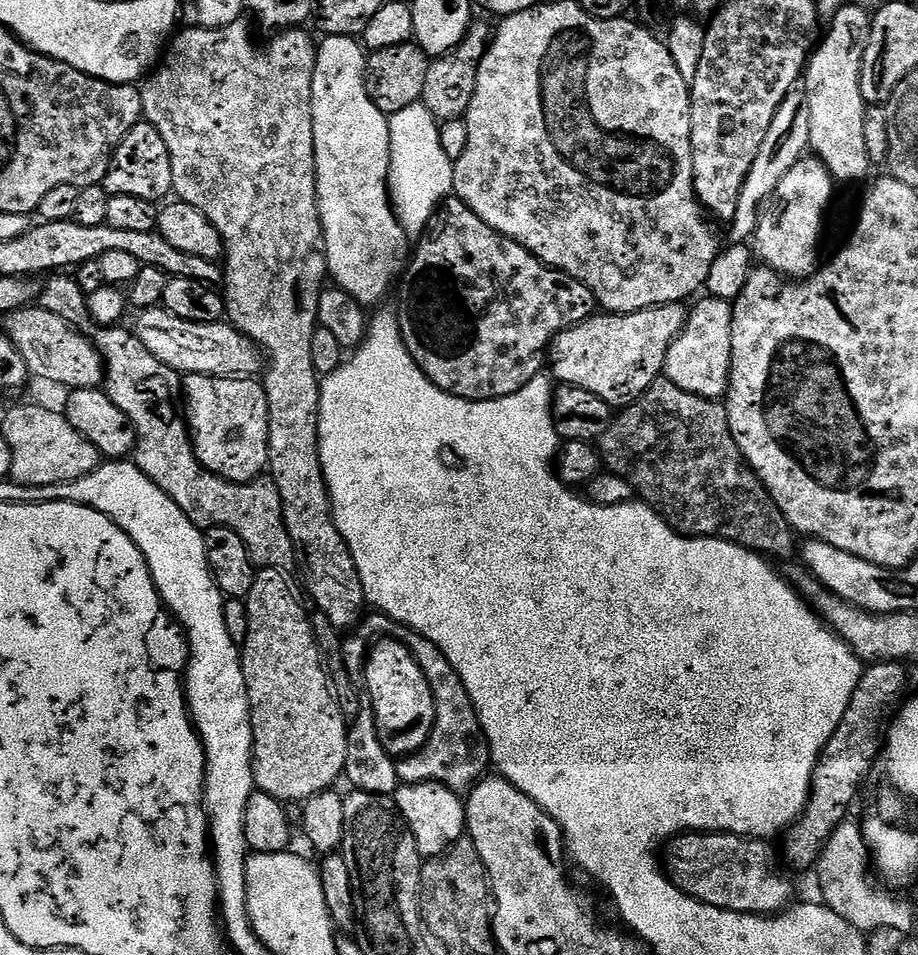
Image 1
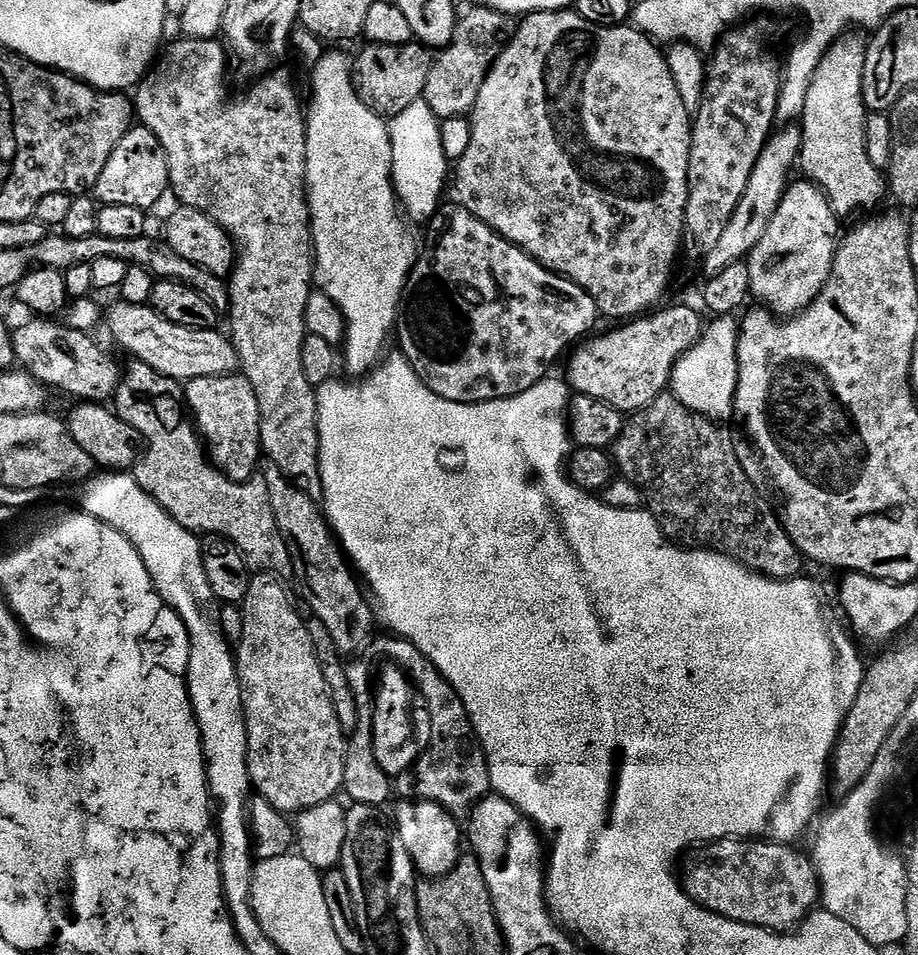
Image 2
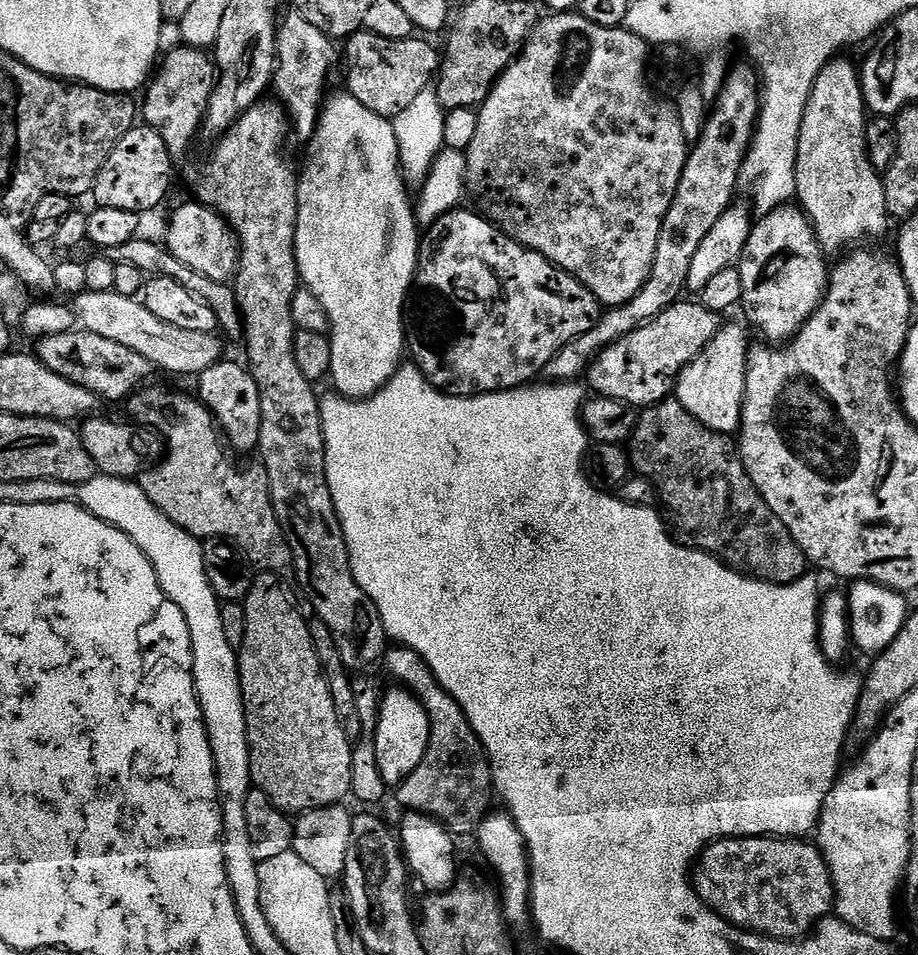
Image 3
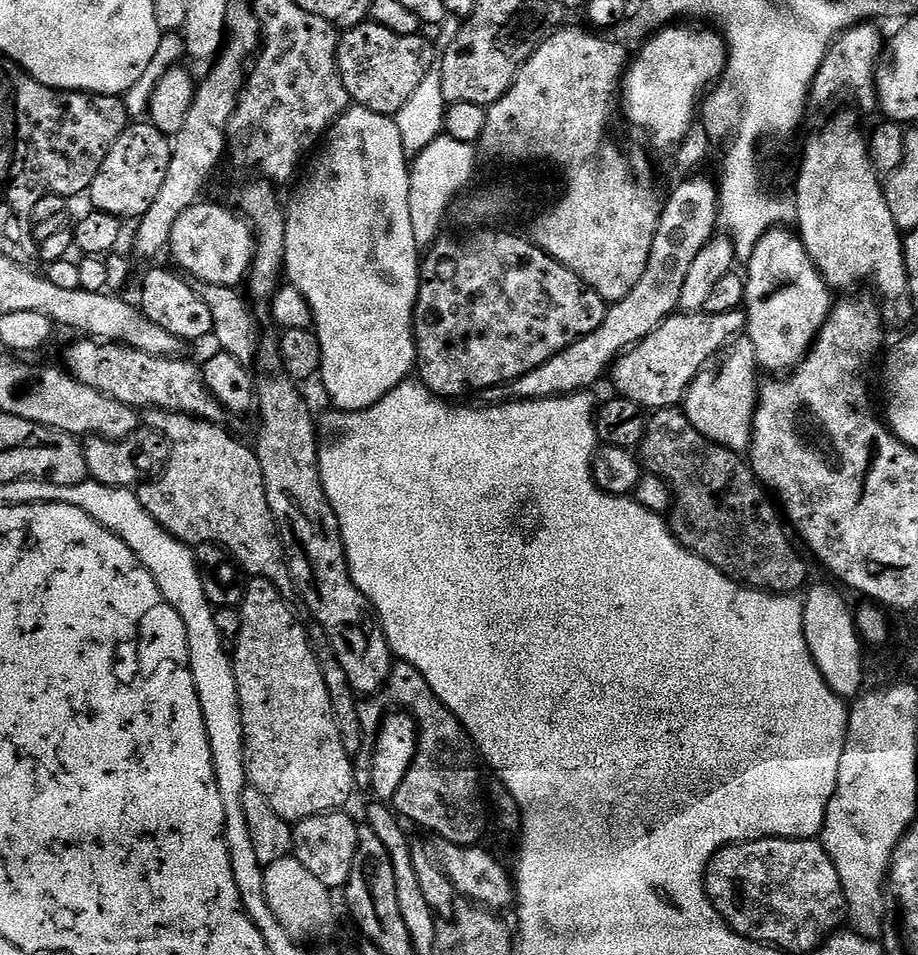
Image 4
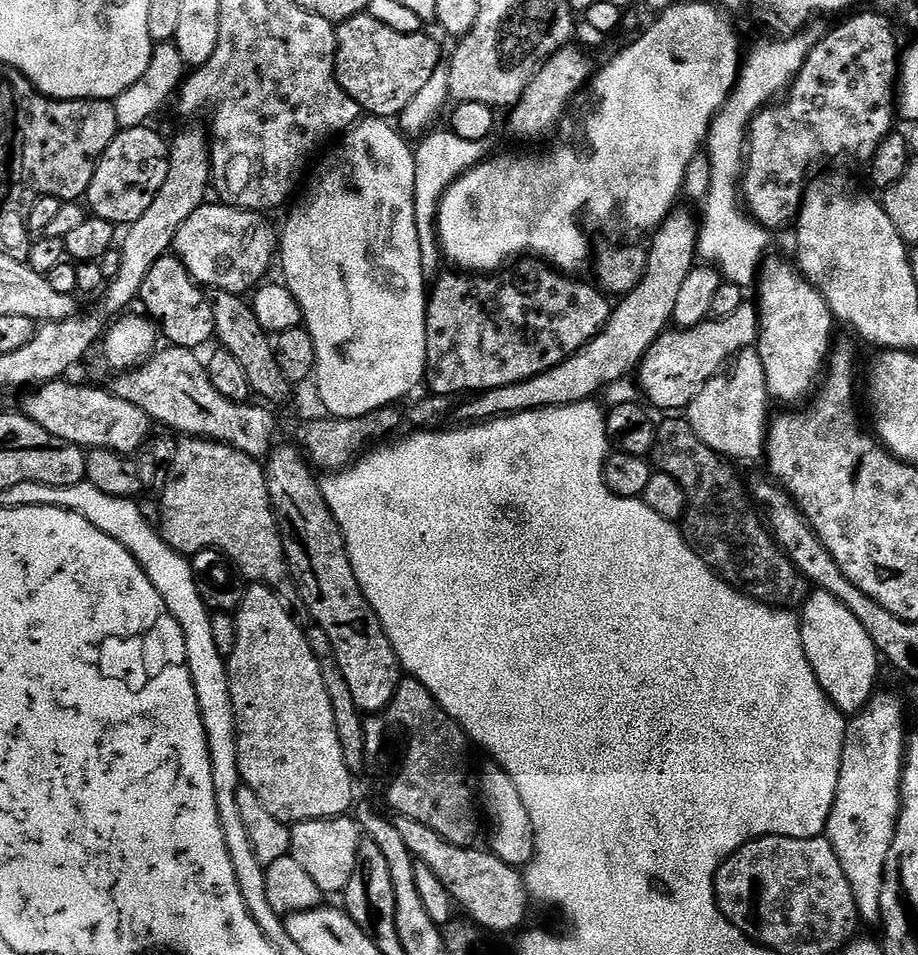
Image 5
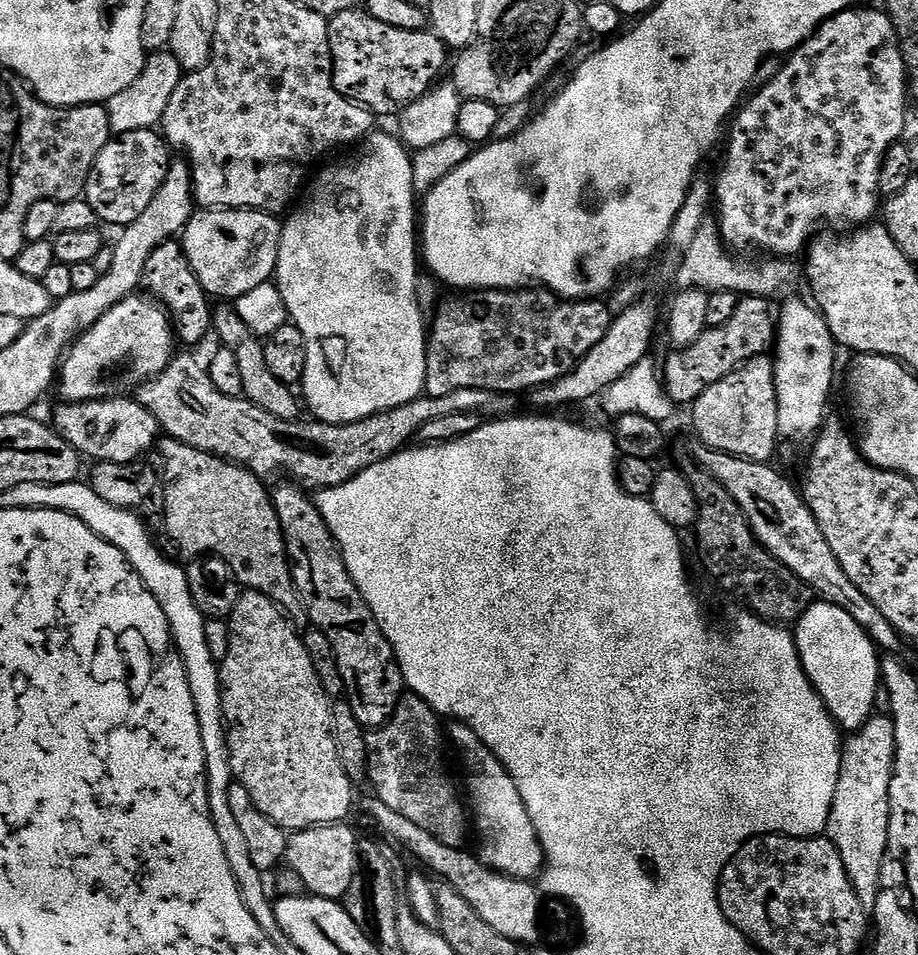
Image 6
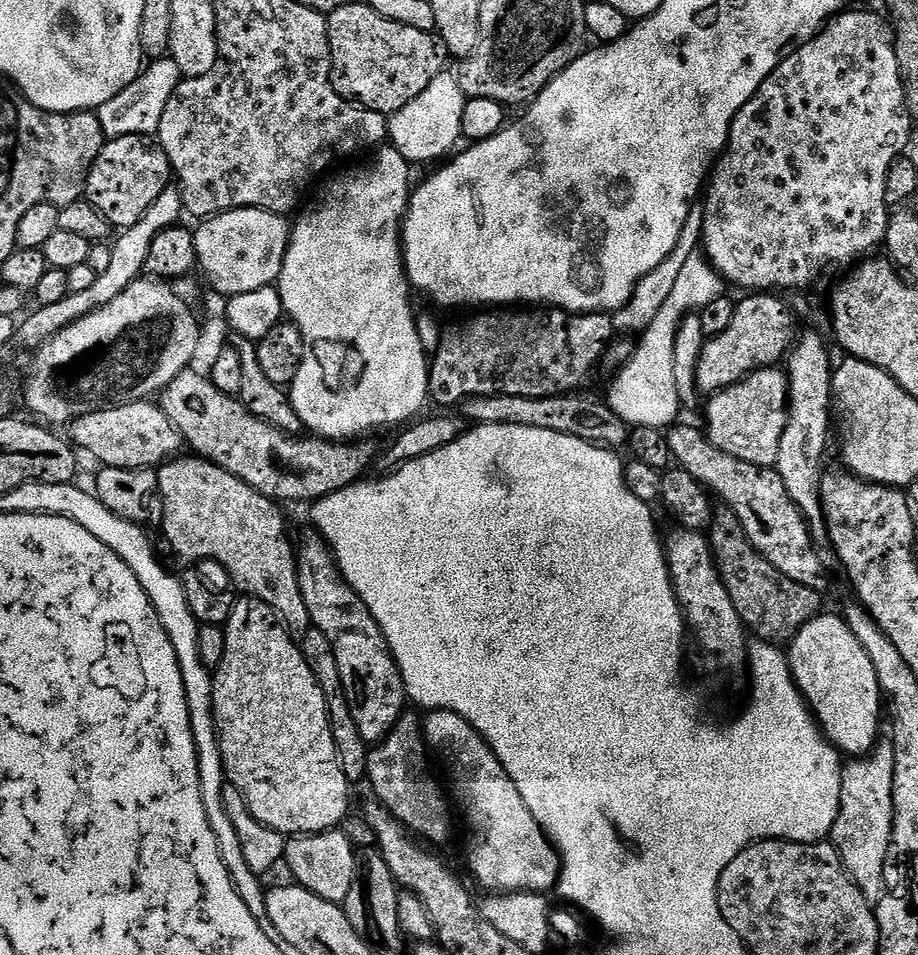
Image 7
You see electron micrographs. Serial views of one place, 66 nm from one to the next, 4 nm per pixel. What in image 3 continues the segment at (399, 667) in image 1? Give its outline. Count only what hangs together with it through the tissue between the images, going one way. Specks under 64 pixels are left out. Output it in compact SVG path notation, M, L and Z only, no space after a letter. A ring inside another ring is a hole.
M393 688L379 701L375 732L375 764L384 784L396 788L418 768L429 746L430 726L428 712L411 691Z

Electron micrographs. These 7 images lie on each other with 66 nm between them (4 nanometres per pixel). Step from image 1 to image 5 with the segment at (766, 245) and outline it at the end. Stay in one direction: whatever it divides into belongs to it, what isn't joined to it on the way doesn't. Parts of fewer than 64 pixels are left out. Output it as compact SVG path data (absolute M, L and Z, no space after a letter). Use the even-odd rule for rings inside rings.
M765 259L758 277L760 339L758 351L766 370L769 397L780 406L796 406L813 395L833 347L832 311L795 263ZM804 396L804 397L803 397ZM802 399L800 402L799 400ZM797 403L797 404L796 404Z

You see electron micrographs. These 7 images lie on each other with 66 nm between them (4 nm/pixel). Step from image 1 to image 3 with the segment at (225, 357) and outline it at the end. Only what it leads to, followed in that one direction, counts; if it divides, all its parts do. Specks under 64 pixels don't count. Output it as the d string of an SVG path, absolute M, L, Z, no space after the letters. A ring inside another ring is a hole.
M85 290L75 297L74 304L74 315L83 331L102 334L102 338L110 338L110 342L130 346L134 354L142 354L142 358L151 362L153 369L160 371L161 368L162 371L173 372L176 376L196 378L210 366L220 363L222 359L219 335L210 332L194 334L194 330L178 330L178 326L170 326L170 322L154 318L154 314L150 314L150 310L146 310L146 306L139 299L113 291Z

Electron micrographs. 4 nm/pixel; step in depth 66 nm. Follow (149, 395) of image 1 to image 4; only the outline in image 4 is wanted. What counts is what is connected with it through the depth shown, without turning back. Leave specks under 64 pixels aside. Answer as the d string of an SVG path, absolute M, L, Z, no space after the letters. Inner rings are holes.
M148 410L143 413L142 420L152 431L161 433L170 445L170 455L163 465L165 468L160 480L153 484L144 482L139 485L138 495L145 510L184 544L218 544L231 554L241 569L245 568L249 572L249 577L268 580L281 592L291 593L294 581L284 558L284 543L280 540L276 520L268 505L264 471L255 451L249 445L247 448L239 444L224 426L212 424L209 420L198 420L194 416L184 416L180 412Z

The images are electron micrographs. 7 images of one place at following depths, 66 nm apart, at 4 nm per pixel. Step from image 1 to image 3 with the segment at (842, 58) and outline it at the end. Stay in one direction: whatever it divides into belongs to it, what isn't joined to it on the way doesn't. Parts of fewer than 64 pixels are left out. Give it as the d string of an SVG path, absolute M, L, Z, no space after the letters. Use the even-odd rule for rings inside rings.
M833 58L814 82L796 155L795 199L828 254L843 253L859 245L859 240L872 240L890 225L884 181L869 162L866 150L862 76L857 65L855 68L850 61L840 59Z

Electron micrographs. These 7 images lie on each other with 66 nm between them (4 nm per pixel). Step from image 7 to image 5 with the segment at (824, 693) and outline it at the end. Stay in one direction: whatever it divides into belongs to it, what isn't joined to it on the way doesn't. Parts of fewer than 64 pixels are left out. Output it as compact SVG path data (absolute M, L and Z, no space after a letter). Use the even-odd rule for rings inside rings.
M819 590L813 591L804 601L798 619L806 658L822 690L839 712L859 712L877 691L876 671L882 665L870 634L866 634L866 626L862 626L862 622L834 598L834 594Z

